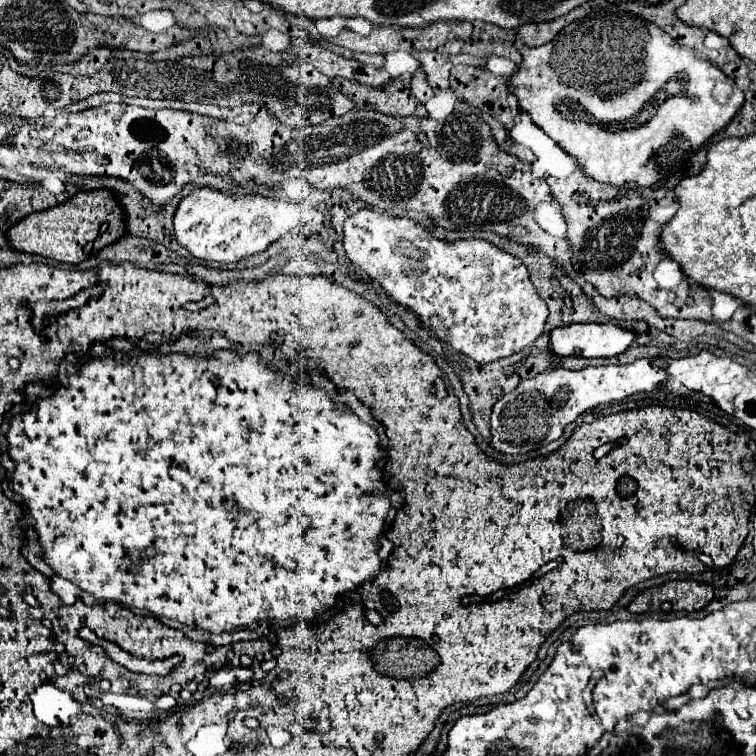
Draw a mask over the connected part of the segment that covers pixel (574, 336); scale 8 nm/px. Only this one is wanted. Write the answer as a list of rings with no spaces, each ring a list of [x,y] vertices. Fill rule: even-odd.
[[[570,323],[558,327],[550,335],[550,347],[558,355],[580,355],[580,357],[614,357],[624,353],[634,341],[636,333],[612,323]]]

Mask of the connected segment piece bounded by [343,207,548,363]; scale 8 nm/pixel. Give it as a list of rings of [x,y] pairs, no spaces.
[[[364,207],[348,218],[343,230],[348,259],[380,283],[394,301],[410,307],[422,319],[422,325],[432,329],[440,341],[450,343],[474,361],[492,363],[508,357],[522,351],[542,335],[548,307],[530,281],[530,271],[516,255],[506,253],[494,243],[486,239],[460,239],[452,243],[440,241],[424,225],[412,219],[392,217],[370,207]]]

